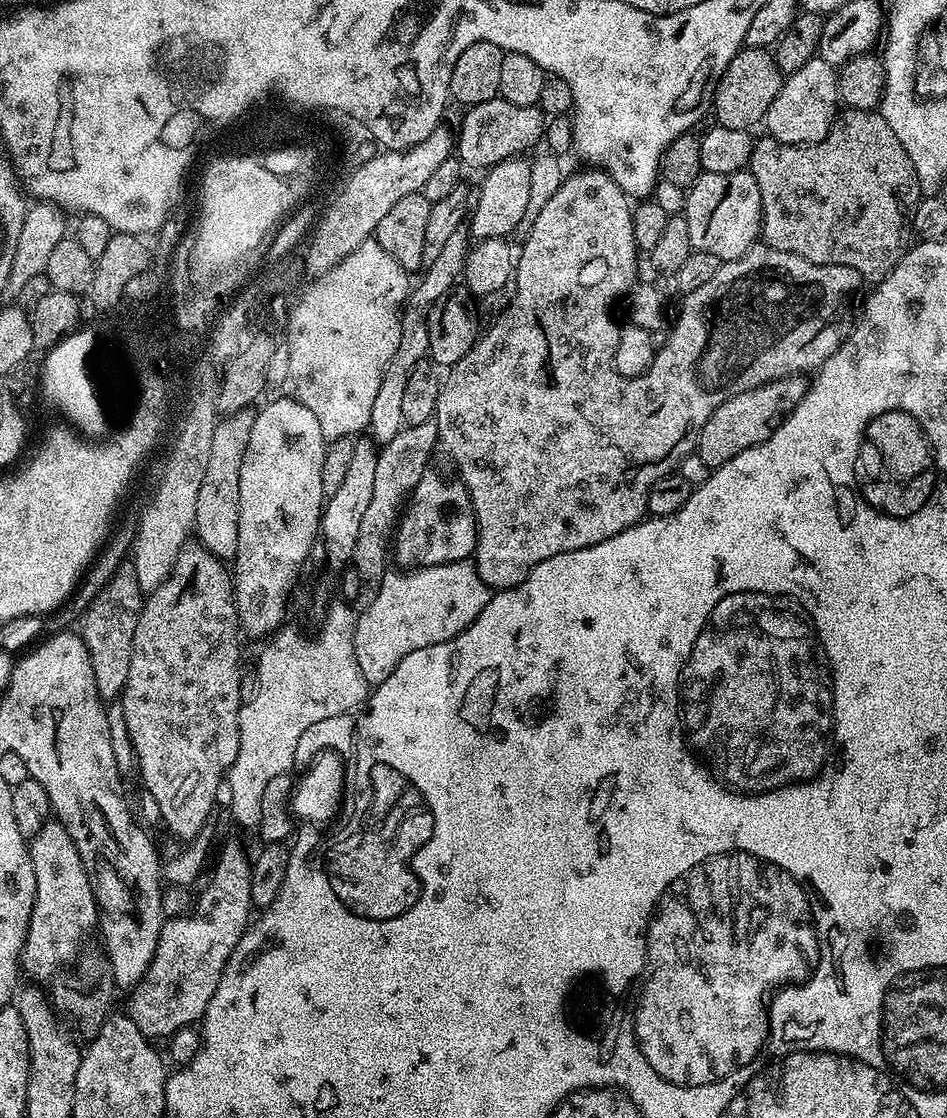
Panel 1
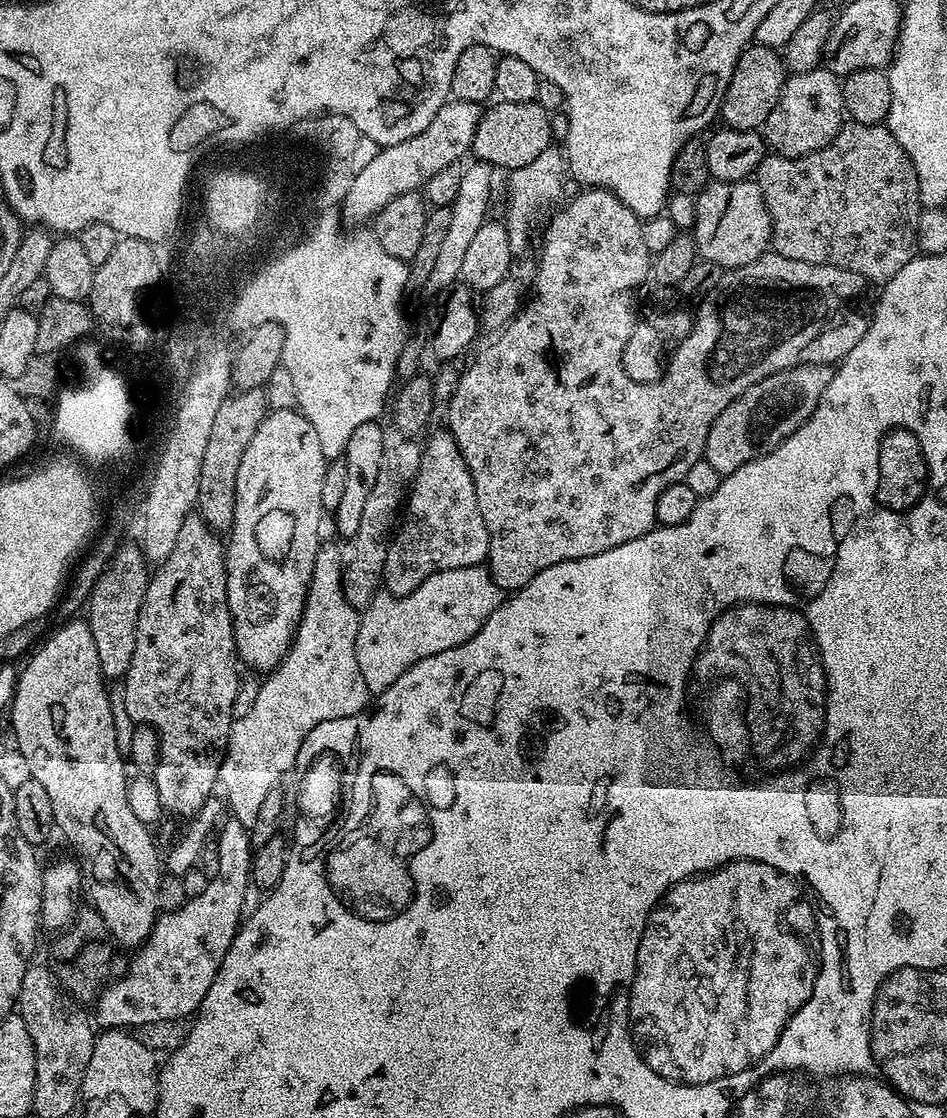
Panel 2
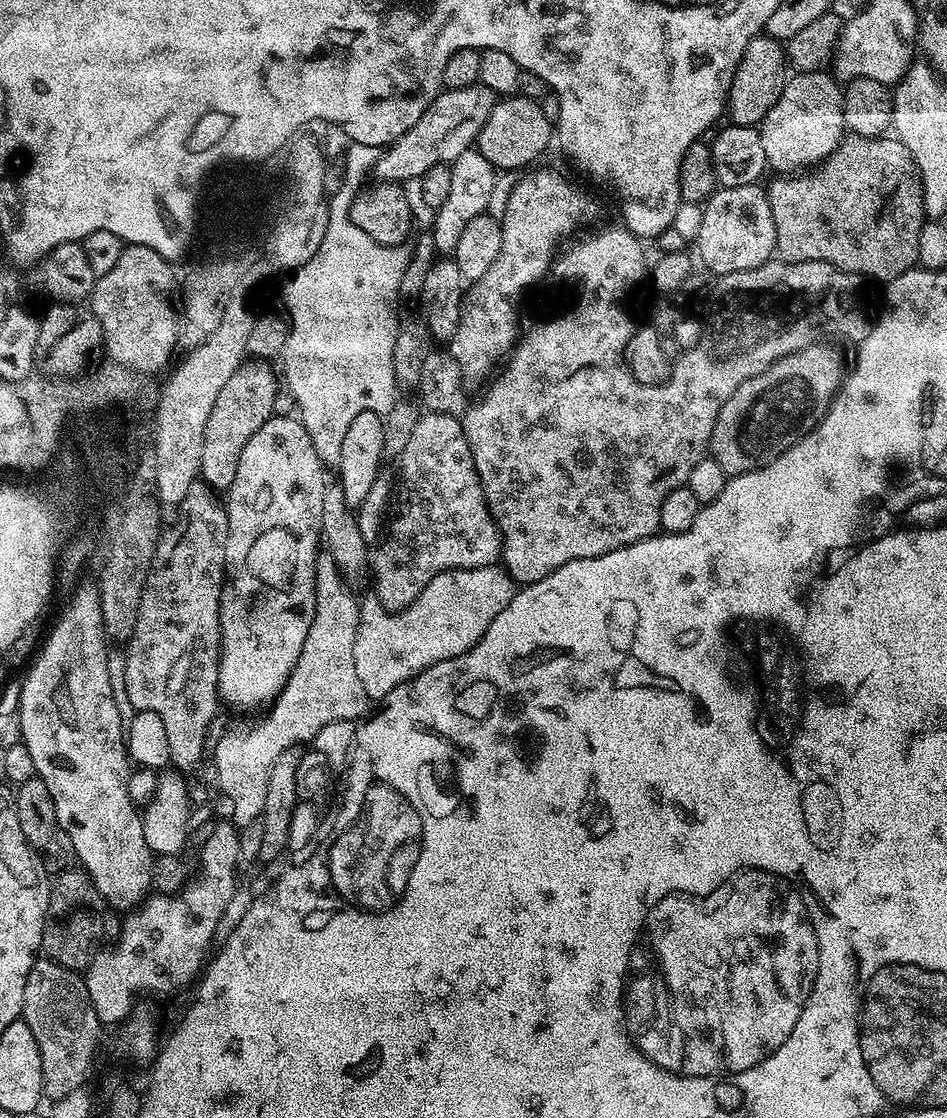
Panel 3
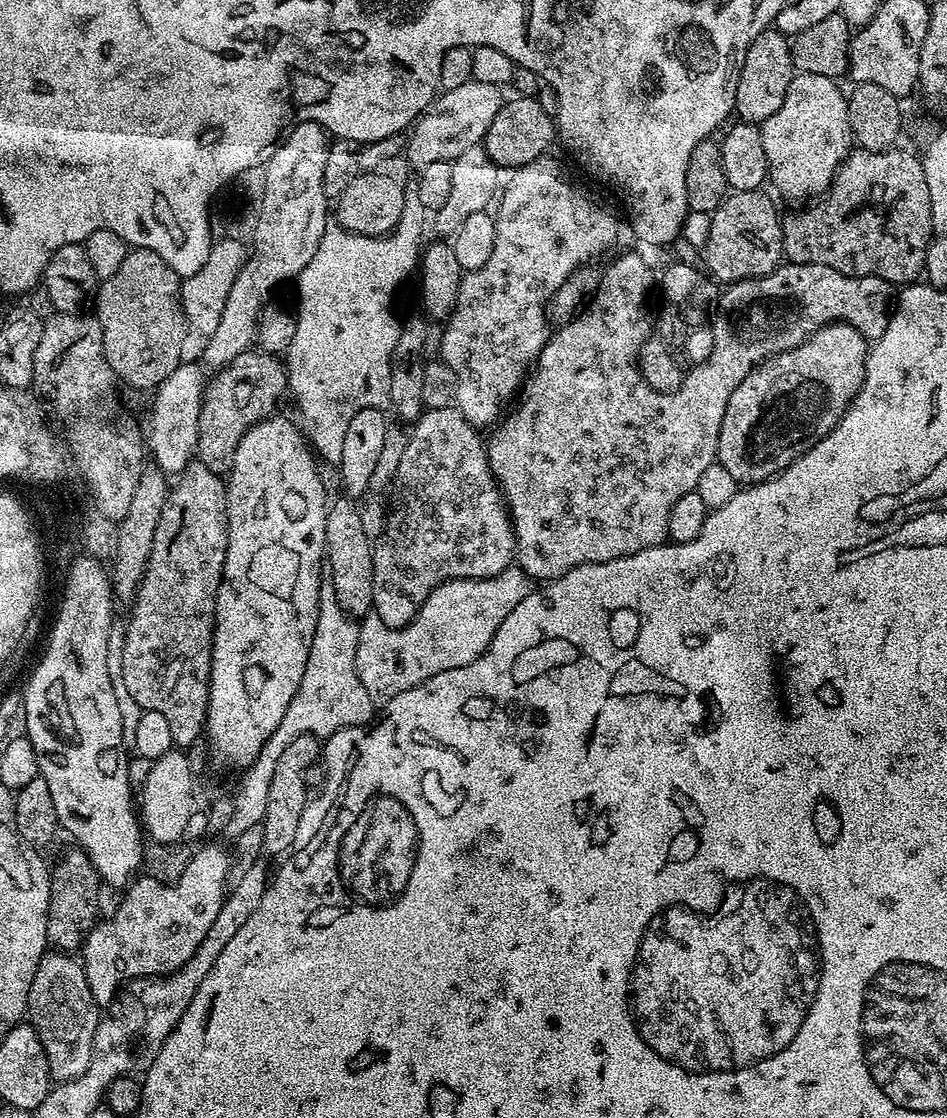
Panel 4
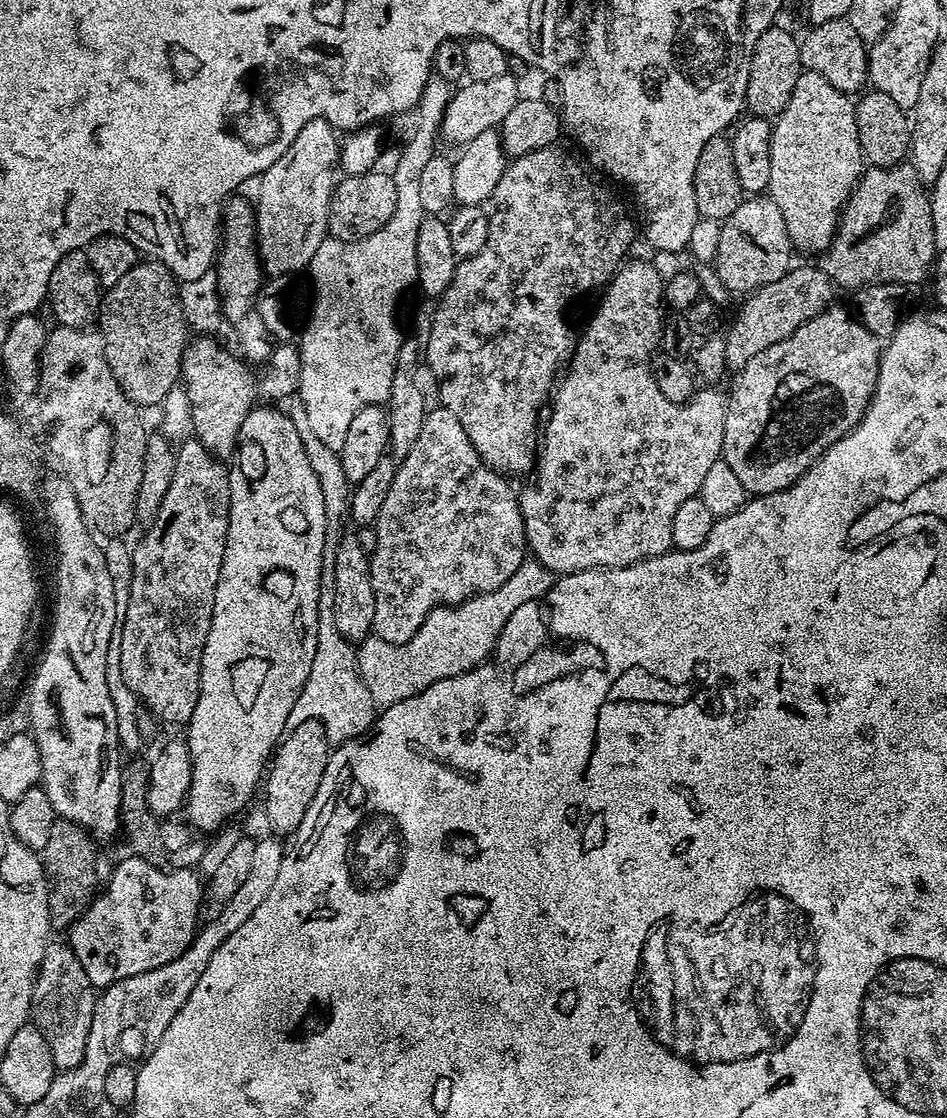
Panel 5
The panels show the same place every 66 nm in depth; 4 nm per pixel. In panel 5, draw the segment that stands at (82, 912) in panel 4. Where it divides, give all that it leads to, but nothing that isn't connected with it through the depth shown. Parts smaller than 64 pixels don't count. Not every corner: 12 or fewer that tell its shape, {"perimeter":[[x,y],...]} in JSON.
{"perimeter":[[59,818],[42,853],[48,918],[67,929],[97,895],[95,847]]}

